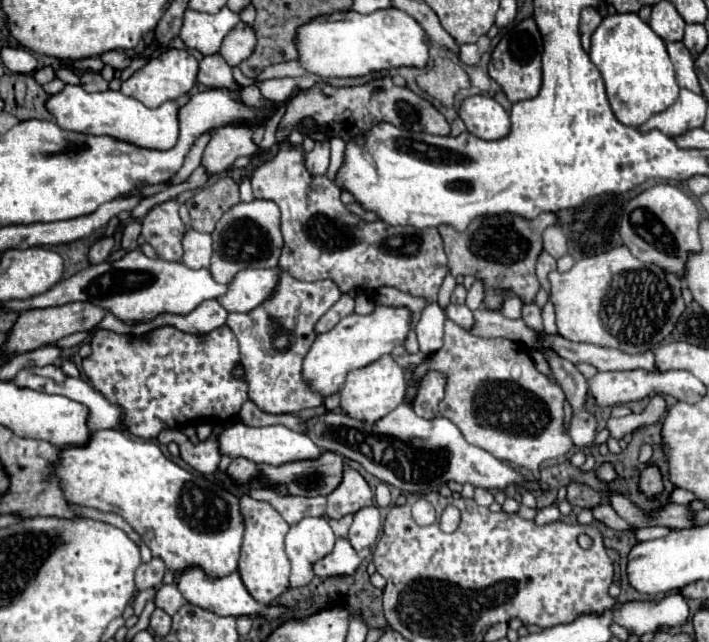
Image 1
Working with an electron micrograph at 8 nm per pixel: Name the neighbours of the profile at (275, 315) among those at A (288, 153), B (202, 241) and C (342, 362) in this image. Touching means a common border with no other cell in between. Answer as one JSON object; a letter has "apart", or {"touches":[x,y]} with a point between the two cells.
{"A":{"touches":[314,280]},"B":"apart","C":{"touches":[302,373]}}

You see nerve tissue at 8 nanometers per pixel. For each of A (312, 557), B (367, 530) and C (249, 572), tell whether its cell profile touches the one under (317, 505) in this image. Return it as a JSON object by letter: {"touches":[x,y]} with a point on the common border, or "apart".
{"A":{"touches":[306,516]},"B":"apart","C":{"touches":[272,506]}}

